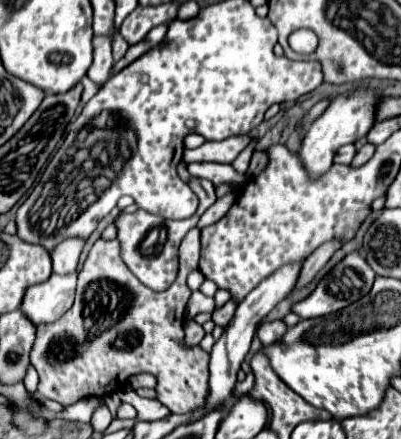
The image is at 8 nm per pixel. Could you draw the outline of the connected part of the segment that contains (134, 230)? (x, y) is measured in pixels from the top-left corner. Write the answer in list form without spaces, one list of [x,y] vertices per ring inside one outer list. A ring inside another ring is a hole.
[[[191,177],[189,179],[189,187],[191,191],[199,197],[199,207],[195,211],[195,215],[191,215],[189,219],[161,219],[159,215],[153,215],[149,211],[137,209],[135,213],[121,213],[115,221],[119,233],[119,241],[121,241],[121,257],[127,263],[127,267],[153,291],[165,291],[177,277],[177,249],[181,239],[185,237],[185,233],[189,229],[193,229],[199,221],[199,217],[215,203],[215,187],[211,181],[207,179],[197,179]],[[155,229],[155,233],[153,233]]]

